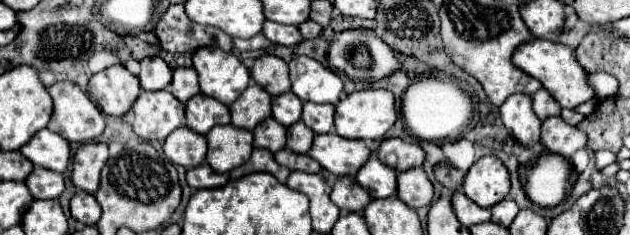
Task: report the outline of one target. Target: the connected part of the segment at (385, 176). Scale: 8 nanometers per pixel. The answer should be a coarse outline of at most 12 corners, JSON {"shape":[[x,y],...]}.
{"shape":[[369,158],[355,180],[373,198],[397,190],[397,172]]}

